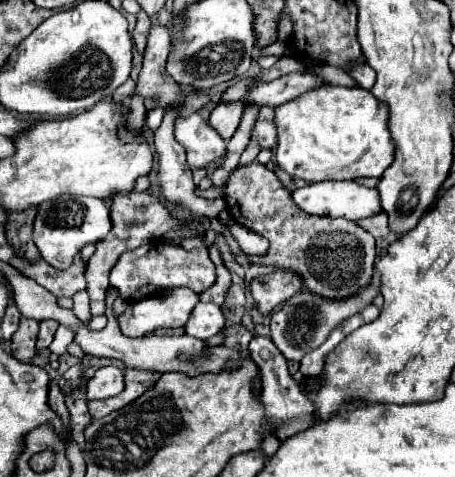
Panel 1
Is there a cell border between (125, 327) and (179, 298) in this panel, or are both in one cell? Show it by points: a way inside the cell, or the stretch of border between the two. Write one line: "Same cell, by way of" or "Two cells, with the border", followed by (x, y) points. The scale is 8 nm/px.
Same cell, by way of (125, 328)

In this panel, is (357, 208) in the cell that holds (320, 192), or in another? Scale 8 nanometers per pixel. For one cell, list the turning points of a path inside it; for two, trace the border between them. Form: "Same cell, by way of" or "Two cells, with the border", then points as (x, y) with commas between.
Same cell, by way of (339, 199)

